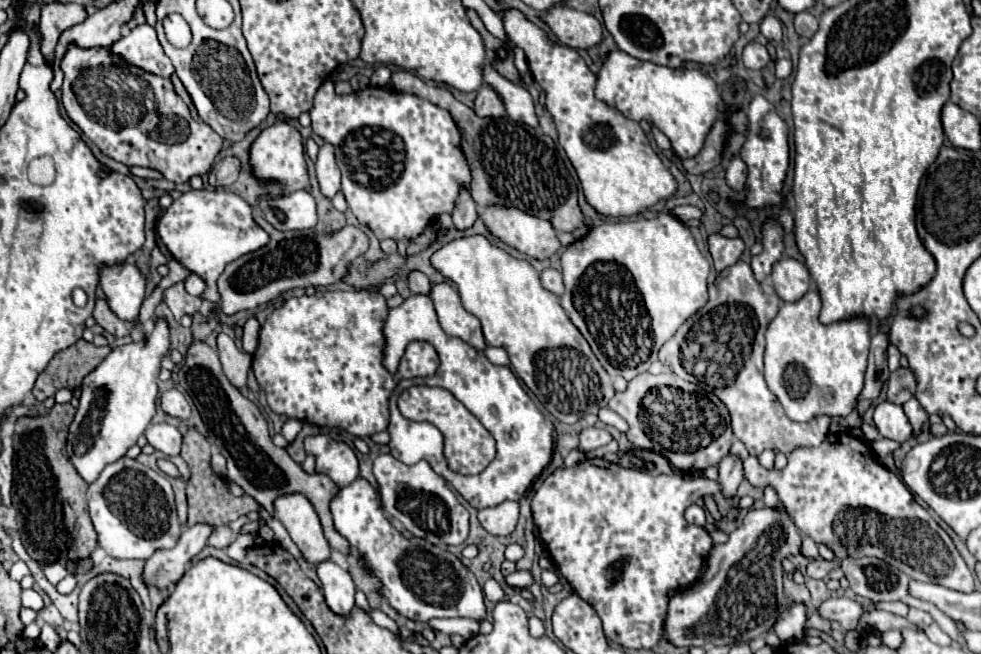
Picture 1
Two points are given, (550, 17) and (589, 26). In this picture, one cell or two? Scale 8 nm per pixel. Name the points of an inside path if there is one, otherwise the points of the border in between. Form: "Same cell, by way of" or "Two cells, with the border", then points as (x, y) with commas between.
Same cell, by way of (577, 17)

